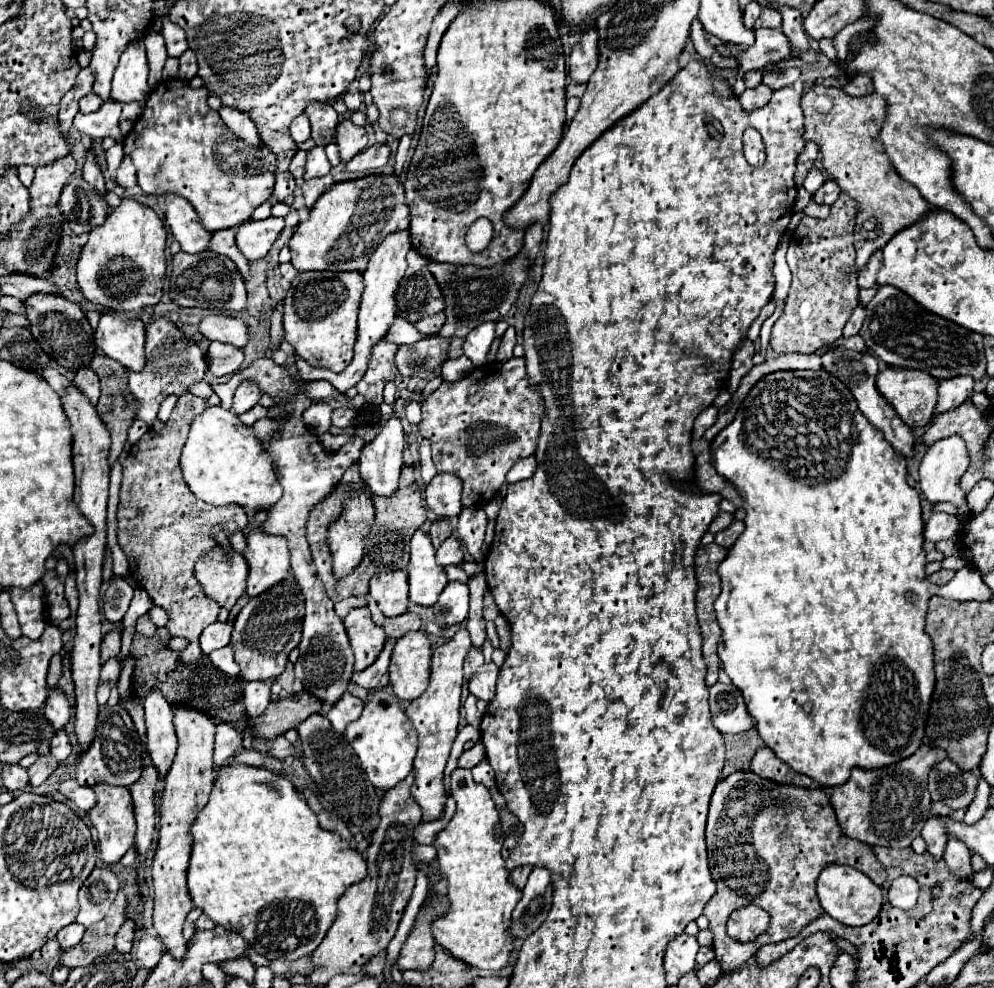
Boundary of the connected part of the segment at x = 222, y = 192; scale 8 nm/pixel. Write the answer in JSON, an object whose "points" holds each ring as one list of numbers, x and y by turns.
{"points":[[184,80,160,82,148,96,136,130,124,138,124,154,132,158,138,186,146,194,176,194,190,200,206,230,216,232,240,226,272,196,276,154,240,140,206,100,206,88,190,88]]}

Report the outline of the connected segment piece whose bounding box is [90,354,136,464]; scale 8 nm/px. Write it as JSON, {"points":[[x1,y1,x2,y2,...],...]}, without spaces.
{"points":[[96,354,94,362,90,362,90,368,100,376,102,382,102,394,96,404,96,410,110,430,112,448,108,462,114,464,126,442,128,428,136,418,136,402,134,396,128,392,128,382,126,382,128,370,124,368,122,374,122,366,118,362,106,358,104,354]]}

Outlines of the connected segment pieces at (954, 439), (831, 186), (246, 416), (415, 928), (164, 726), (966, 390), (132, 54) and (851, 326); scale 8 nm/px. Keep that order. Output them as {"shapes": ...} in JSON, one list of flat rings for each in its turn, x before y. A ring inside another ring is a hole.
{"shapes":[[[954,434,932,444,920,464,920,488,924,496,930,502,952,502,960,510,958,516,966,516,968,504,966,504,966,494,960,488,960,478,968,470,968,466,970,466,970,454,966,450,966,442,960,436]],[[826,180,824,182,824,186,814,194,814,200,818,202,818,204,832,204,836,198,838,198,838,194,840,194,840,188,838,188,838,184,836,184,836,180]],[[257,404,251,408,248,412,245,412,239,416,241,422,247,426,251,426,256,421,267,417,268,409]],[[430,888,428,898,426,898,426,906,418,912,416,922,410,928,410,934,400,950,400,958,398,958,398,968,400,972,406,970,422,970,426,972,432,962,434,962,434,934,432,934,432,924,434,920,442,918,446,912,450,910,450,902,448,898,438,898,434,894,434,890]],[[152,690,146,696,144,710,146,710,146,750,150,754,150,760,152,760,154,768,158,770,158,778,164,780,170,766,172,766,172,760,176,756,176,748,178,748,176,730,174,730,174,724,172,724,172,706,162,698,160,690]],[[950,378,946,382,938,384,938,404,936,414,942,414,946,410,958,408,962,402,966,402,972,396,974,378]],[[134,40,120,58,112,80,112,96,116,102,142,102,148,96,148,60,142,40]],[[860,304,856,310,854,310,854,314,850,316,850,320,848,320,848,324,844,327,843,334,844,338,850,338,850,336,856,336,860,329,862,328,864,322,864,306]]]}

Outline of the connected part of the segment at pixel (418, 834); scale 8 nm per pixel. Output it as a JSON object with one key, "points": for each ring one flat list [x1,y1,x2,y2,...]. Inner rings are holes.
{"points":[[450,796,450,798,448,798,448,812,444,814,444,818,434,820,434,822,430,822,430,824,418,824,418,826,414,828,414,840,418,840,418,844,434,844,434,838,448,826,448,822,452,820,454,812,456,812,456,802,454,802,454,798]]}

